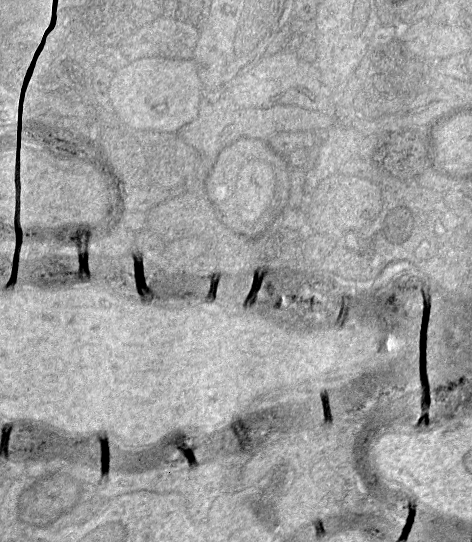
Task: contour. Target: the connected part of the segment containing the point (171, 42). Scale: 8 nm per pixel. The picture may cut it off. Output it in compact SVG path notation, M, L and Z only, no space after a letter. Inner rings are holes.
M161 16L118 45L129 62L140 58L193 59L200 30L187 21Z

